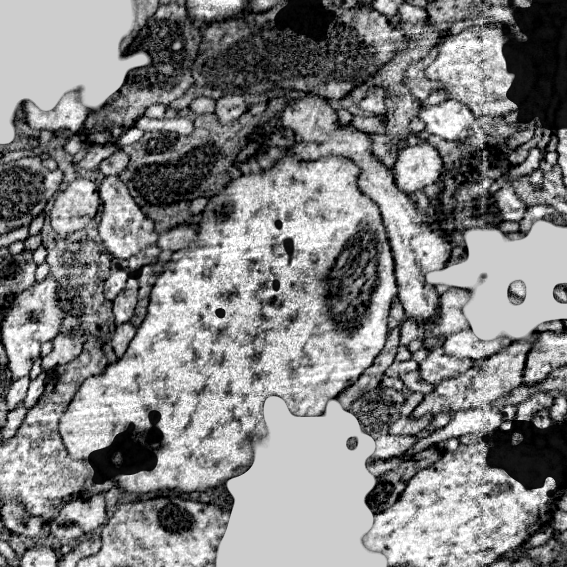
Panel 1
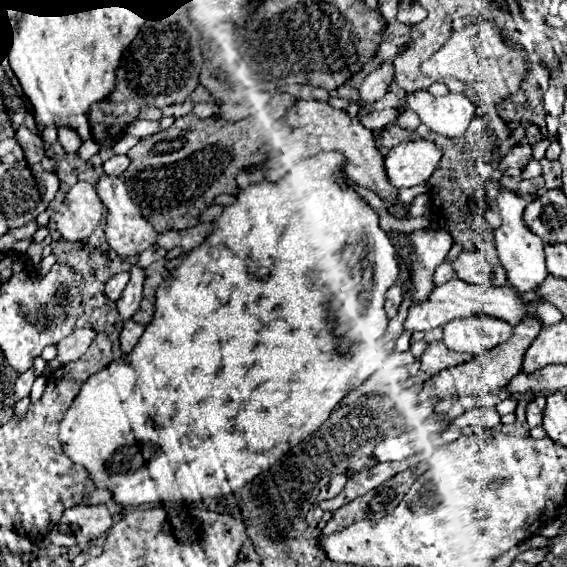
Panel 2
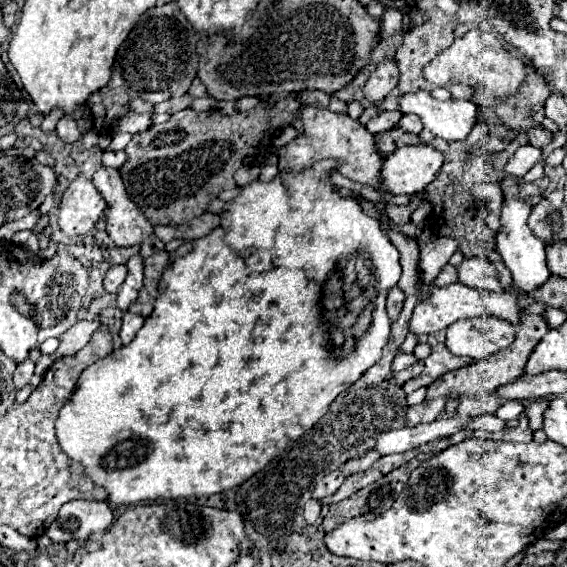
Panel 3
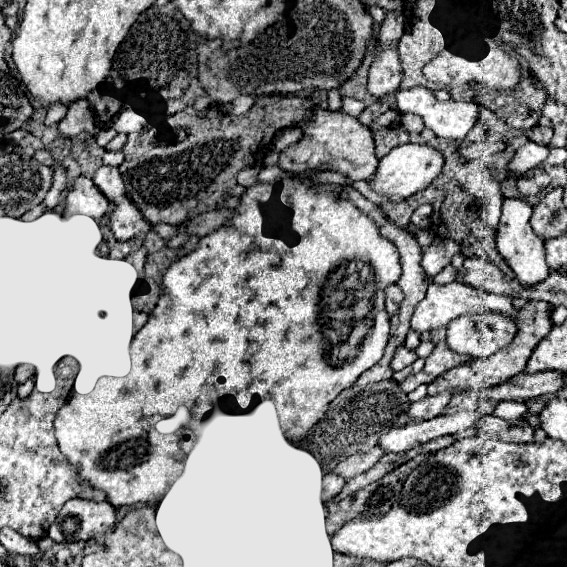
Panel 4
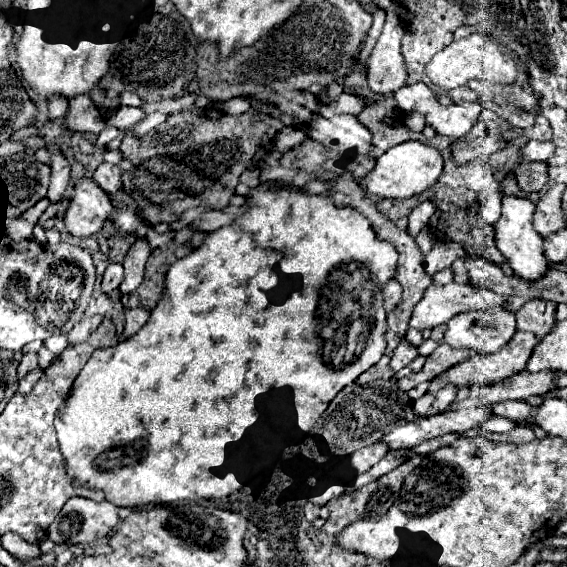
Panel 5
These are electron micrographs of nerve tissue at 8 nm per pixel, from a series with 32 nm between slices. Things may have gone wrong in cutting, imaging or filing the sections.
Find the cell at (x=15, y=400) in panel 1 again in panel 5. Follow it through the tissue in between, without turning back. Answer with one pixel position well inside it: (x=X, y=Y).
(x=29, y=363)

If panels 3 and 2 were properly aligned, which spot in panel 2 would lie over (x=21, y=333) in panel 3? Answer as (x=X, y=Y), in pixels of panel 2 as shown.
(x=23, y=338)

